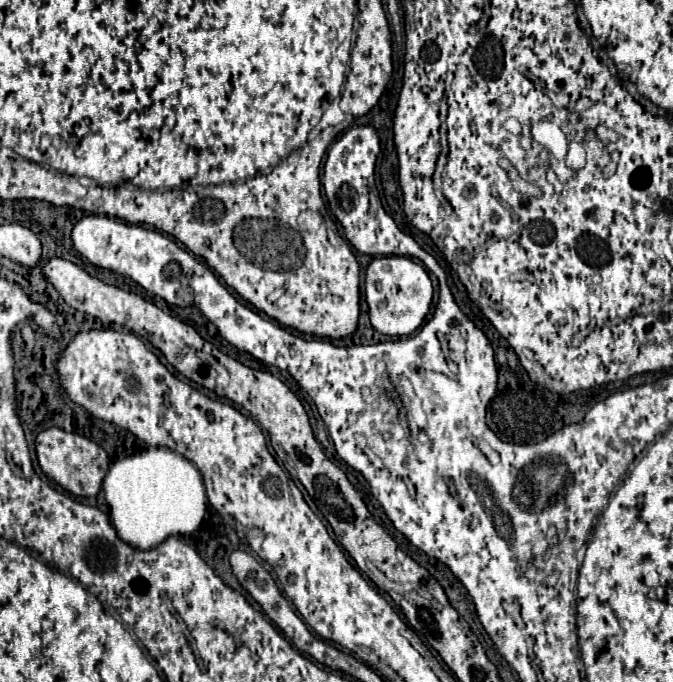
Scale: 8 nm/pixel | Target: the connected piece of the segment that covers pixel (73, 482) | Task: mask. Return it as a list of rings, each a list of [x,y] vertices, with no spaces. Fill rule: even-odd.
[[[48,428],[38,432],[36,456],[42,472],[74,496],[96,496],[102,488],[102,480],[110,464],[106,452],[96,442],[78,434],[64,432],[62,428]]]

